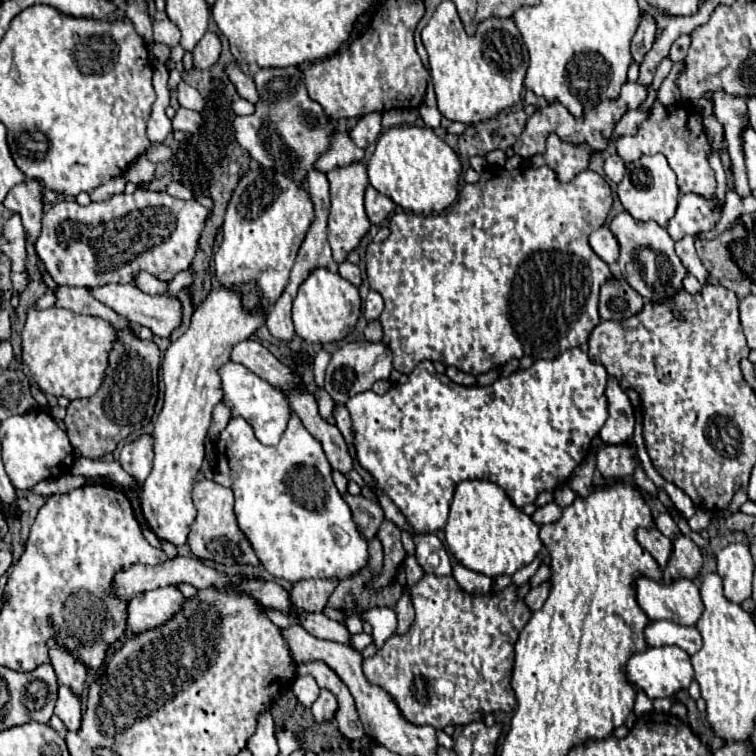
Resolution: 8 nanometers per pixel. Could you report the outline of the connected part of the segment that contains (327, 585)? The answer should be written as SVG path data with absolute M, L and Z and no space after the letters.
M304 580L304 582L296 582L294 588L290 590L290 598L292 604L300 610L308 610L308 612L322 612L322 608L326 606L330 594L334 592L338 582L332 580Z

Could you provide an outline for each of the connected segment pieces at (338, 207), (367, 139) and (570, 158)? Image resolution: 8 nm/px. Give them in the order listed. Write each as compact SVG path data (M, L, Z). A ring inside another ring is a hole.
M358 162L346 168L336 168L328 172L330 182L330 196L332 196L332 208L328 216L328 242L332 246L332 256L340 264L346 260L348 252L354 250L364 234L370 230L370 220L364 212L364 190L368 186L368 174L366 168Z
M372 112L372 114L366 114L358 120L358 124L350 130L350 138L352 142L358 146L358 148L366 148L370 144L376 142L376 138L380 136L382 132L382 126L380 126L380 114L378 112Z
M550 134L546 140L546 164L556 170L560 182L570 182L576 174L588 168L592 158L592 150L588 144L570 144L560 140L556 134Z

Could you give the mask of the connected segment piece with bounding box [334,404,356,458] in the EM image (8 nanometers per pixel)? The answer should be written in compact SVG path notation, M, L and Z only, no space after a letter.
M336 404L334 406L334 418L336 418L336 426L338 430L344 434L348 446L350 446L350 454L352 458L356 458L356 450L352 450L352 424L350 424L350 414L346 410L344 404Z

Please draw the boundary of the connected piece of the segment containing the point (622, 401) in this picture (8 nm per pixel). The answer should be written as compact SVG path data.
M608 376L606 384L606 398L608 398L608 420L600 430L600 438L608 442L628 442L634 432L634 414L632 404L626 392L620 388L614 376Z

